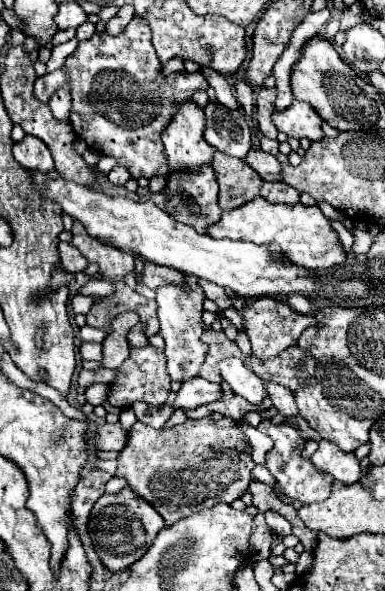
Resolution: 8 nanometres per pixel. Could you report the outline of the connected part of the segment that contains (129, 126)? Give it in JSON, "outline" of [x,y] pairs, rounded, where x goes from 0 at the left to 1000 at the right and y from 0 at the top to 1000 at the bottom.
{"outline":[[[348,27],[348,34],[322,47],[317,58],[306,61],[281,61],[270,58],[244,58],[234,68],[218,68],[203,74],[197,88],[171,98],[166,115],[125,122],[104,129],[88,142],[88,159],[109,173],[130,173],[140,156],[161,146],[182,146],[182,162],[187,162],[187,186],[182,186],[182,210],[208,237],[229,244],[234,254],[255,261],[291,264],[306,277],[327,281],[348,301],[395,301],[395,298],[431,298],[436,294],[436,274],[426,261],[426,247],[416,237],[421,213],[442,206],[442,186],[452,186],[452,173],[473,173],[483,166],[499,166],[504,152],[514,149],[540,149],[540,139],[530,135],[525,122],[504,125],[447,125],[436,132],[416,129],[416,105],[405,95],[405,85],[395,78],[395,58],[379,37],[369,30]]]}

